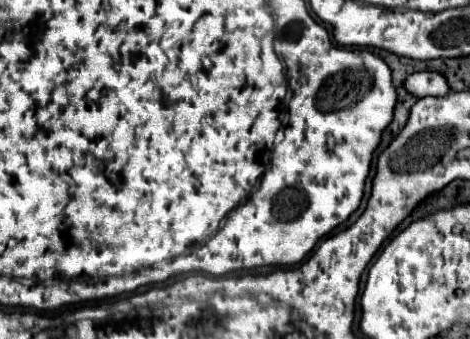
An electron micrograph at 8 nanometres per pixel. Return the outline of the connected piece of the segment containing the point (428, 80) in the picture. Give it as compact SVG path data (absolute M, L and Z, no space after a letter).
M423 71L423 73L413 73L407 81L405 87L409 93L417 95L417 97L427 97L427 95L435 95L435 97L443 97L447 95L449 83L445 79L445 75L437 73L437 71Z

